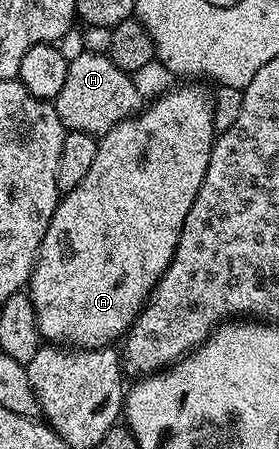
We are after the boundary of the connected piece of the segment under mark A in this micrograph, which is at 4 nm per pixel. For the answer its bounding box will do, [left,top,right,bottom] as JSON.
[28,81,216,349]

